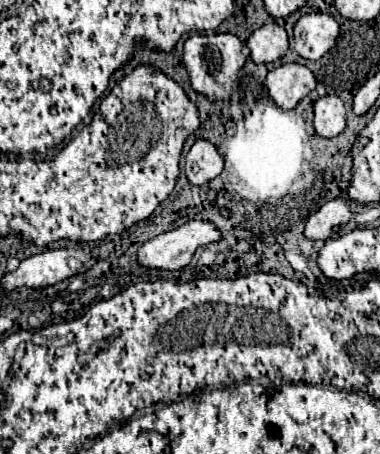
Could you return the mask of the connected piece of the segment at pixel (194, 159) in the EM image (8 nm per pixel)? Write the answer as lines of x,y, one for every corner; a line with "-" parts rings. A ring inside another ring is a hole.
198,139
186,155
184,173
192,185
208,185
208,181
222,173
222,167
224,159
216,147
206,139

